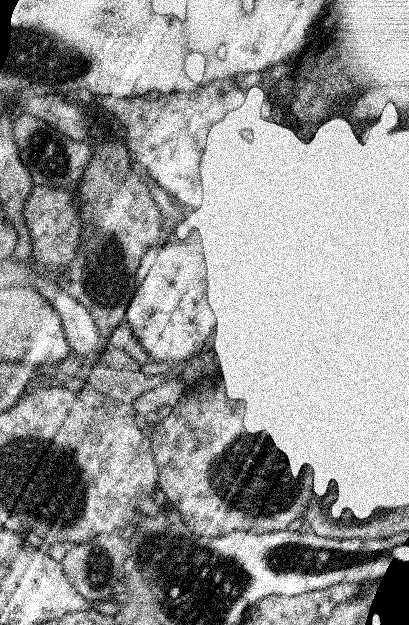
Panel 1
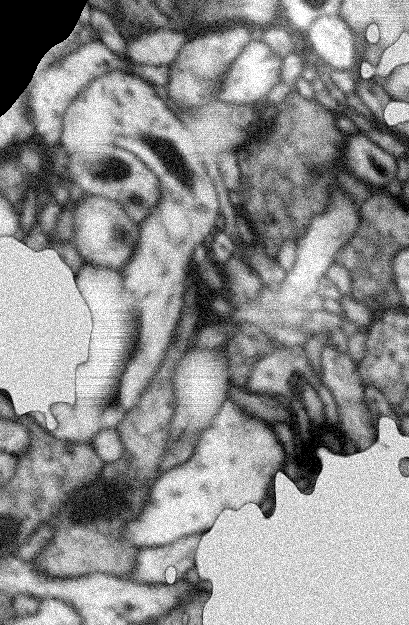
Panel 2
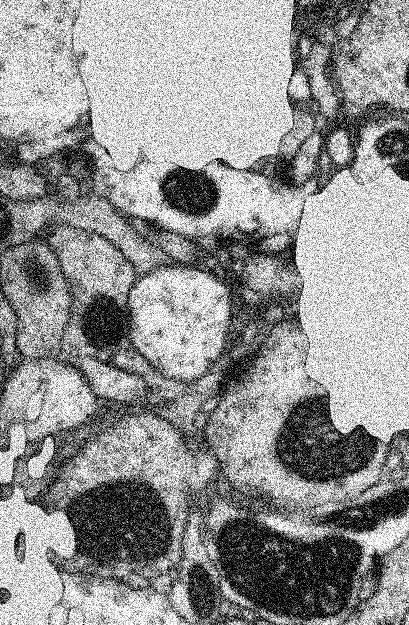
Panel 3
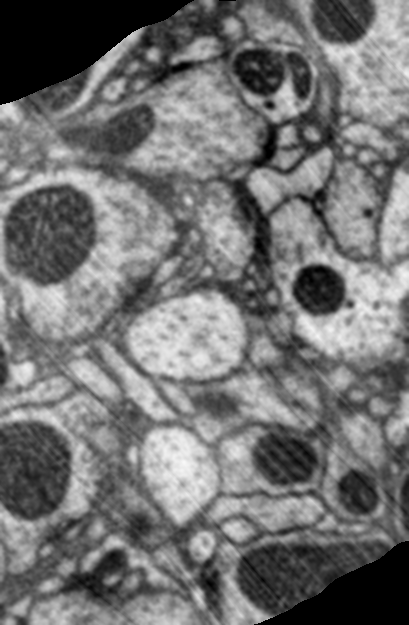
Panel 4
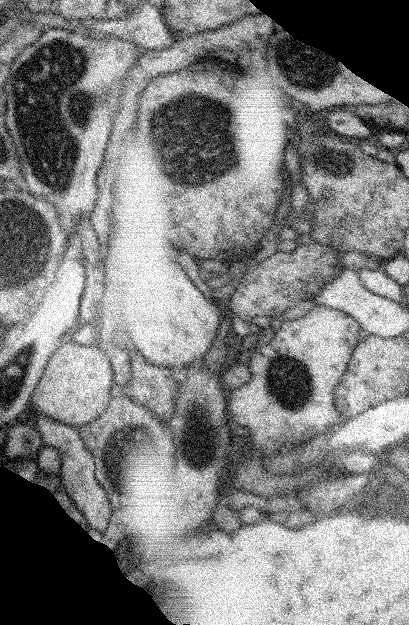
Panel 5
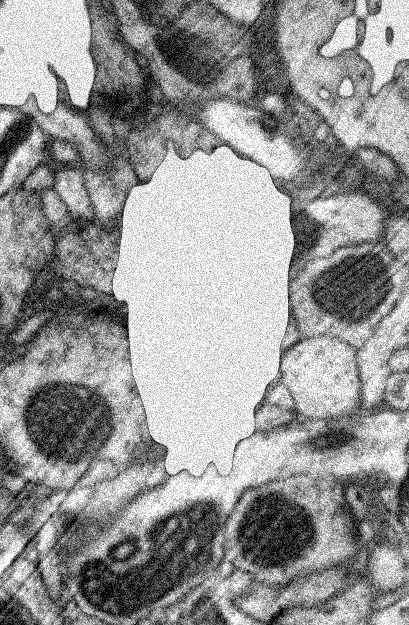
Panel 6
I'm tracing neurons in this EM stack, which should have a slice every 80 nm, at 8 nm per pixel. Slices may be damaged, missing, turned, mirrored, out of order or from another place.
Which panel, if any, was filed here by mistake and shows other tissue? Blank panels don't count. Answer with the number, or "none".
2

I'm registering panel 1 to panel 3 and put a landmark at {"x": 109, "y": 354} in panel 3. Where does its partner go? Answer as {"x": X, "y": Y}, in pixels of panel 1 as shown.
{"x": 102, "y": 317}

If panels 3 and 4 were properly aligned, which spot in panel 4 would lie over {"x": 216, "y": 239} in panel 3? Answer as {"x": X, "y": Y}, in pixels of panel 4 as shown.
{"x": 275, "y": 287}

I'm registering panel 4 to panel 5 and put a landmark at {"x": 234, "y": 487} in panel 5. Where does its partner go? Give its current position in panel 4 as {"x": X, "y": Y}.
{"x": 363, "y": 382}

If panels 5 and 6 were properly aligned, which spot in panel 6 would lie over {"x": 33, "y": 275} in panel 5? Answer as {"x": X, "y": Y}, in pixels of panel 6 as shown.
{"x": 289, "y": 495}

